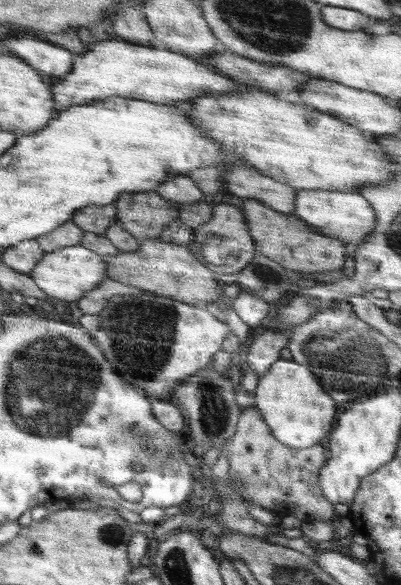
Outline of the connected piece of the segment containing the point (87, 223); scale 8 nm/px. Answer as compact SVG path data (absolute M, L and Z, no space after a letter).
M88 205L78 209L71 219L85 232L104 234L110 225L117 223L117 209L110 205Z

